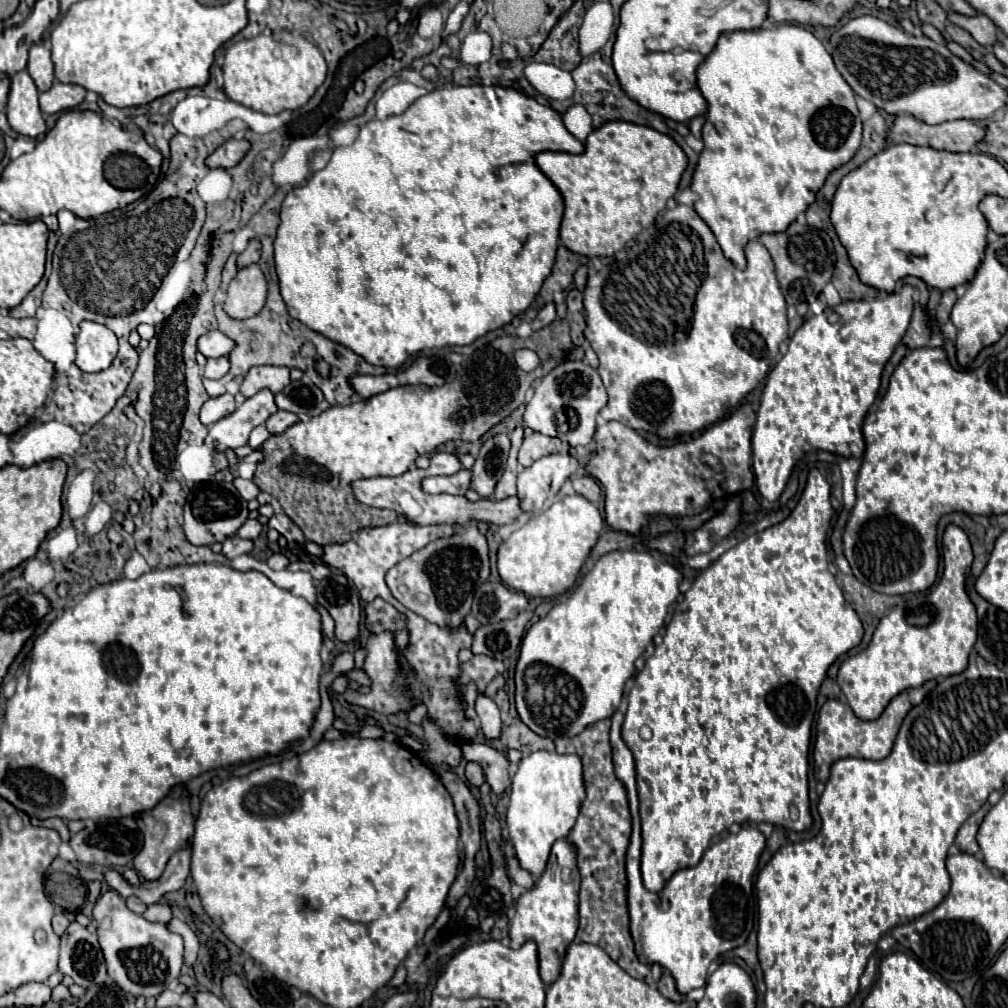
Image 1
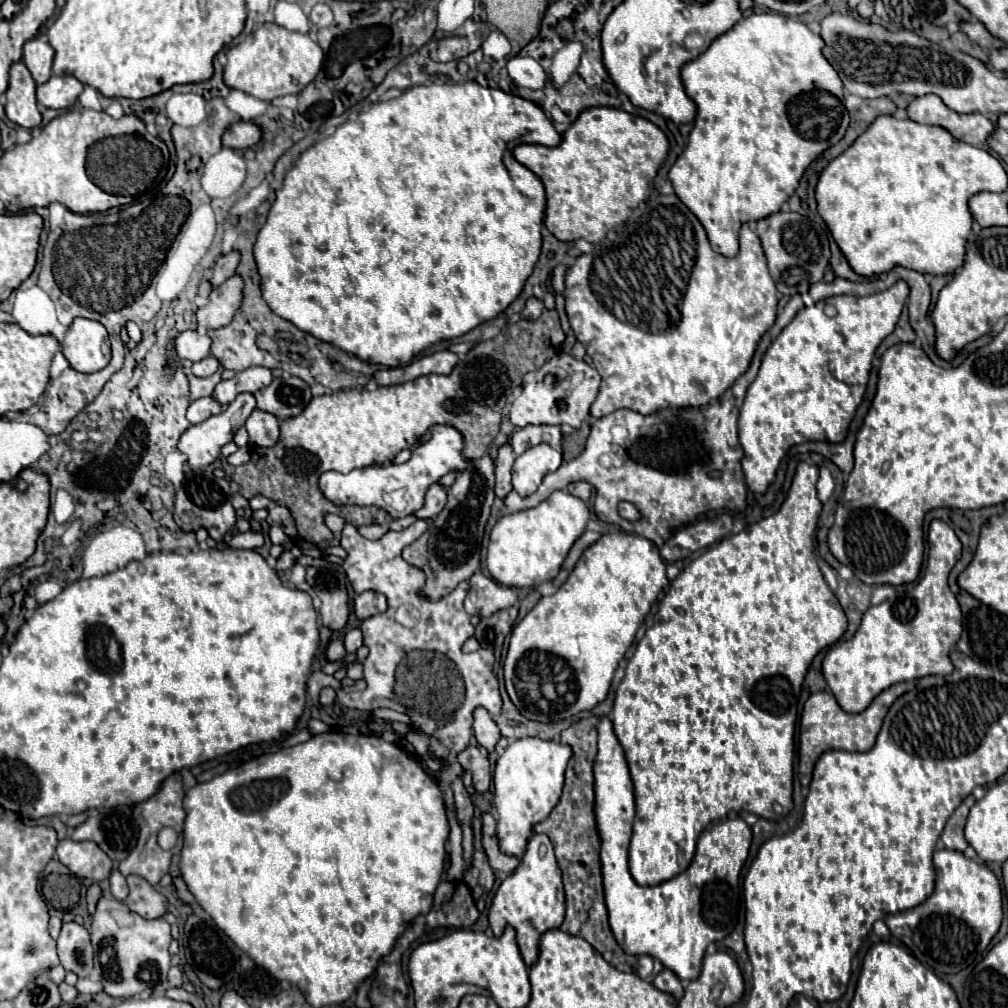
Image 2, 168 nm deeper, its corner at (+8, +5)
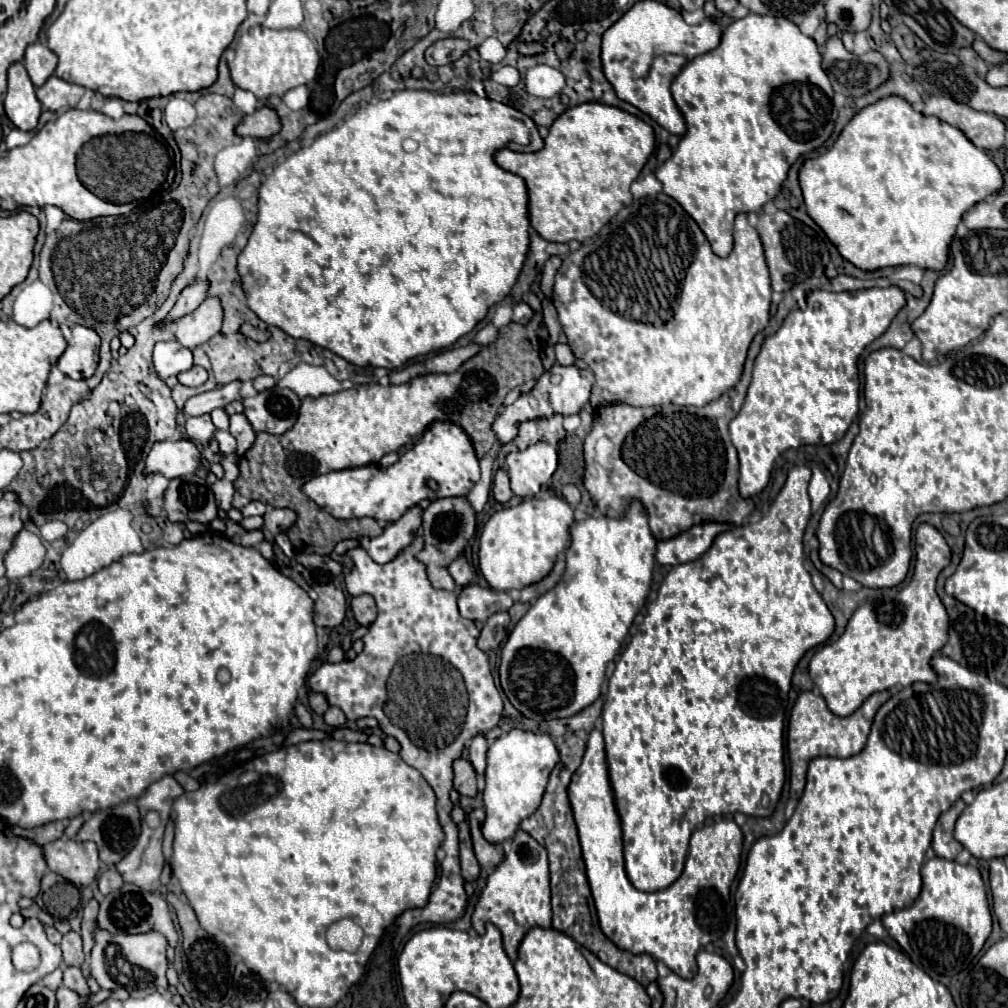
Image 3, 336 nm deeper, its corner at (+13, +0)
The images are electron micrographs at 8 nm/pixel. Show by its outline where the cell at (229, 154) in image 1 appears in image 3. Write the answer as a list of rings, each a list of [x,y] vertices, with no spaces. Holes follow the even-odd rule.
[[[260,107],[252,115],[246,115],[238,125],[236,133],[242,137],[260,137],[270,139],[280,131],[280,117],[272,107]]]

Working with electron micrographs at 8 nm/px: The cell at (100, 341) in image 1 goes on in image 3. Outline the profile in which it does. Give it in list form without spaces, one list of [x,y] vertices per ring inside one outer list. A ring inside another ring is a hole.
[[[76,325],[66,351],[58,359],[58,369],[70,379],[88,379],[98,367],[100,337],[94,329]]]

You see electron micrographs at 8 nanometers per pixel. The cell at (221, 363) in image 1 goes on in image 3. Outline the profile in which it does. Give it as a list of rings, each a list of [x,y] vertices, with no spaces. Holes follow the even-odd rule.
[[[192,367],[192,369],[188,369],[186,373],[180,373],[180,375],[178,375],[178,381],[180,381],[182,385],[186,385],[186,387],[198,387],[198,385],[202,385],[206,379],[208,379],[208,373],[206,373],[204,367]]]

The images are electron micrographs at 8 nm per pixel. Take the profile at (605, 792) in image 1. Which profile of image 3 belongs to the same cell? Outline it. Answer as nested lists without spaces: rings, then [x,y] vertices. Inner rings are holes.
[[[568,735],[564,739],[564,743],[560,747],[560,761],[550,773],[550,781],[546,787],[544,799],[542,799],[540,807],[520,823],[520,827],[526,833],[530,833],[548,851],[550,881],[552,881],[552,927],[556,931],[572,937],[578,945],[592,951],[606,965],[618,969],[620,973],[630,975],[642,987],[648,987],[652,981],[658,979],[656,961],[648,953],[634,955],[630,951],[616,947],[602,933],[602,929],[598,925],[596,911],[594,911],[594,903],[592,903],[592,895],[590,895],[590,887],[588,887],[588,879],[586,879],[584,859],[580,857],[582,851],[580,851],[580,843],[578,843],[578,831],[576,831],[572,807],[568,801],[568,783],[570,783],[570,777],[574,775],[574,771],[580,767],[580,759],[584,755],[584,749],[586,749],[586,741],[582,741],[580,737]]]

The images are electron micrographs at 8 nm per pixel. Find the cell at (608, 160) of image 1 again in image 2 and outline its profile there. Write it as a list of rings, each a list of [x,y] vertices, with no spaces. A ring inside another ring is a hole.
[[[589,108],[583,110],[577,122],[563,134],[563,140],[555,148],[547,146],[531,146],[521,144],[513,150],[515,160],[535,172],[547,190],[547,210],[545,210],[545,226],[547,230],[563,242],[587,240],[601,242],[609,230],[621,226],[629,218],[629,210],[635,210],[643,200],[647,200],[653,192],[653,180],[657,170],[665,162],[669,154],[667,136],[649,120],[641,116],[631,116],[623,110],[615,108]]]

